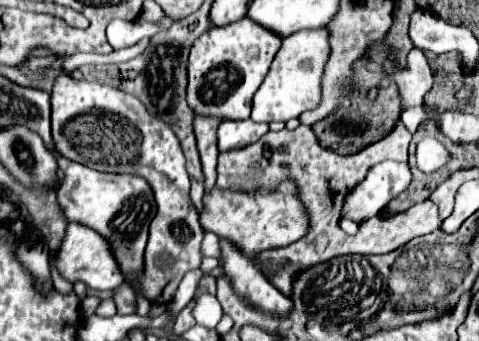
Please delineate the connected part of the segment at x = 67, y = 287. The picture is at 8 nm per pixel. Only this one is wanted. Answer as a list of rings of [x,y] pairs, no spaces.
[[[53,260],[50,262],[50,272],[53,285],[61,294],[68,294],[73,290],[73,284],[71,284],[68,280],[65,280],[65,278],[59,274],[53,264]]]

